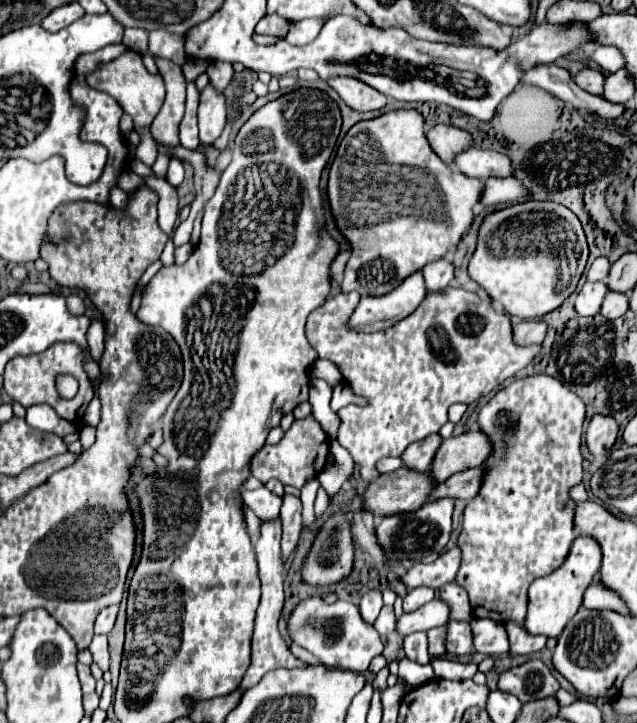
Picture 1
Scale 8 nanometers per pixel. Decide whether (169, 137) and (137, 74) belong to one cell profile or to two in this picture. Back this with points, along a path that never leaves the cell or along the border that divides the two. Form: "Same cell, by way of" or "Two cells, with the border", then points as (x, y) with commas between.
Two cells, with the border (154, 57), (158, 71), (163, 75), (166, 86), (166, 98), (163, 107), (150, 127), (151, 134), (158, 143)

